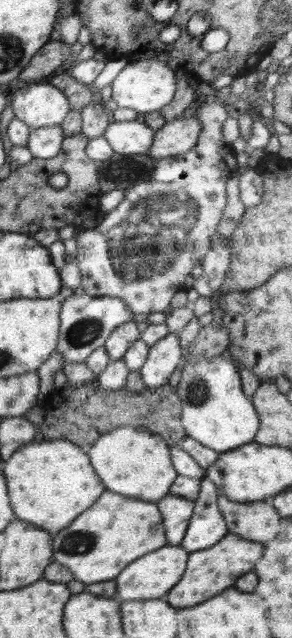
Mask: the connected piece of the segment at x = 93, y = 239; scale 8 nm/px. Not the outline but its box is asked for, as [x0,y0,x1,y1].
[75,86,238,314]

